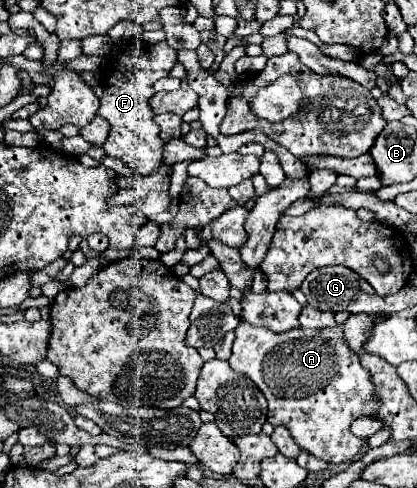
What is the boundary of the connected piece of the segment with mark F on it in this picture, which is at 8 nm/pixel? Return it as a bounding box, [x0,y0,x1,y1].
[98,42,178,176]

